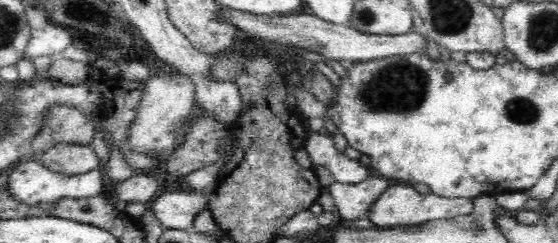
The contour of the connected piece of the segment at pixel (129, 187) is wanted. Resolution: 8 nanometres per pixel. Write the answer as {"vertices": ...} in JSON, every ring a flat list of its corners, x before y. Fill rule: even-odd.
{"vertices":[[141,172,121,181,113,190,116,190,120,200,126,203,139,202,145,206,151,198,156,196,159,182,151,174]]}

